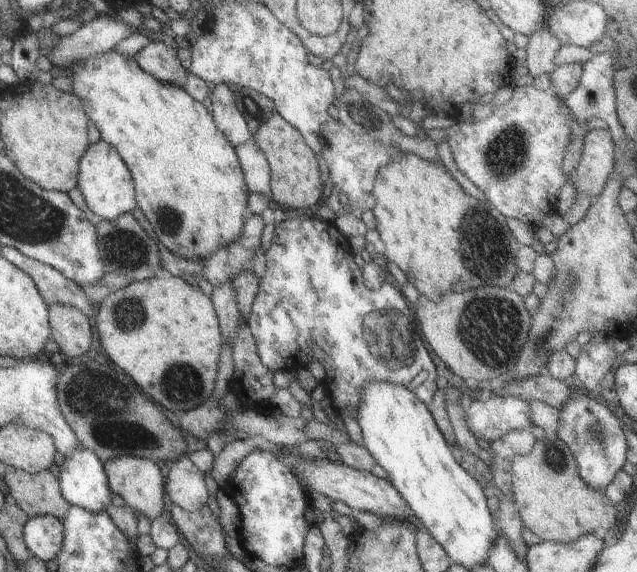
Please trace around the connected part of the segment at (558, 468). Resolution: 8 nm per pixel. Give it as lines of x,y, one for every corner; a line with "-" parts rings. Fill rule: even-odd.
557,433
536,439
530,454
512,458
509,472
512,474
510,488
523,526
541,541
569,543
585,534
595,534
603,539
609,532
617,532
618,512
614,504
604,498
604,489
592,490
582,482
574,454

